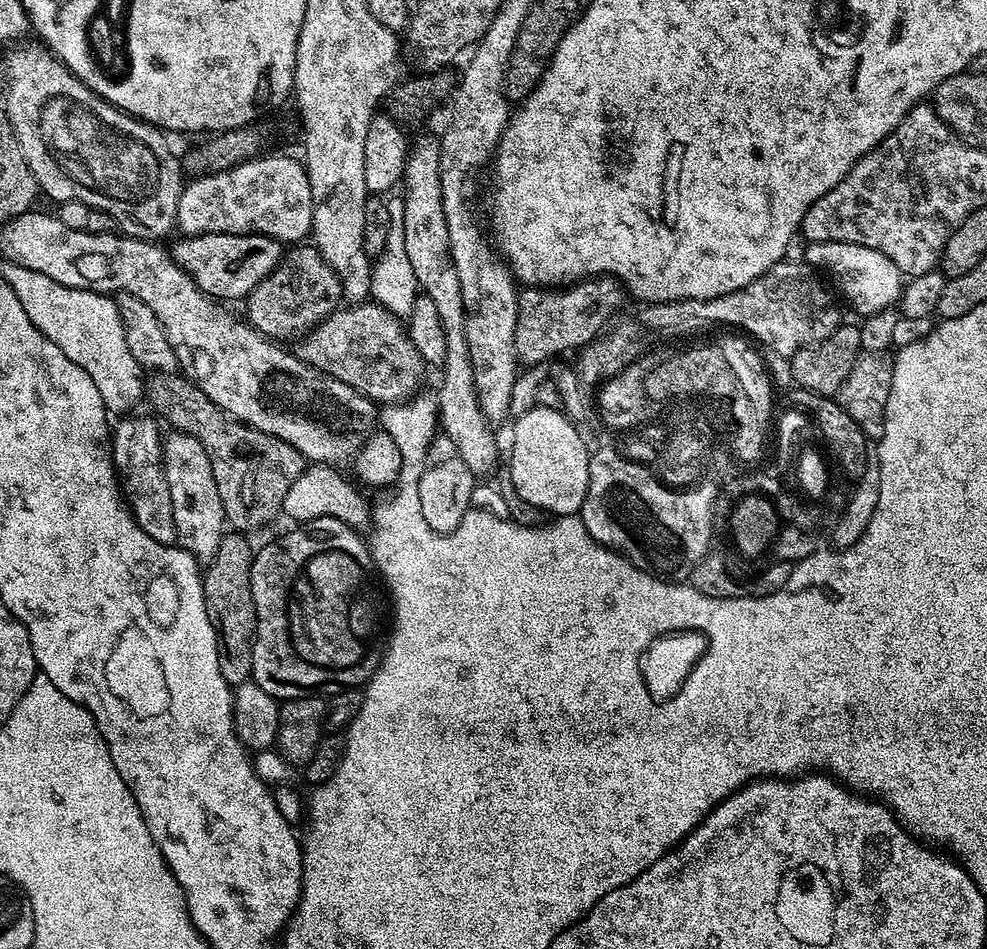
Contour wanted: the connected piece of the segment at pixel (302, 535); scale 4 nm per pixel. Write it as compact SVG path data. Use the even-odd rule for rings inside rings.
M319 517L293 528L293 532L270 541L265 548L257 547L250 570L254 610L257 611L251 679L280 702L300 700L331 684L341 684L344 688L367 684L380 665L382 636L380 640L379 632L386 628L384 608L363 566L346 549L335 546L340 536L353 535L352 528L336 517Z

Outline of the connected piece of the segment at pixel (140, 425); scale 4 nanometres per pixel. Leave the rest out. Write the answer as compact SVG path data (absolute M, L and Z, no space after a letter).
M128 414L123 417L120 425L115 425L110 436L112 467L116 470L116 479L121 493L138 522L154 542L175 545L177 534L174 526L174 511L171 510L170 490L162 467L161 445L162 433L151 415L136 416Z

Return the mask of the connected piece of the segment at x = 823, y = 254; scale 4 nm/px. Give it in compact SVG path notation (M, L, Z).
M808 242L803 245L803 259L821 273L829 272L836 283L835 291L848 299L848 304L861 317L872 316L893 307L899 301L902 274L886 254L850 242Z

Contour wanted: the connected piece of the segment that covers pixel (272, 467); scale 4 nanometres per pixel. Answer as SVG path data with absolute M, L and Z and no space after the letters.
M153 371L144 382L143 399L146 404L148 400L157 417L165 416L172 420L173 429L187 432L205 447L226 521L237 533L248 534L251 528L270 523L276 515L281 515L287 491L304 472L304 455L270 434L233 420L217 404L210 402L210 398L206 398L191 379L181 376L173 372Z

